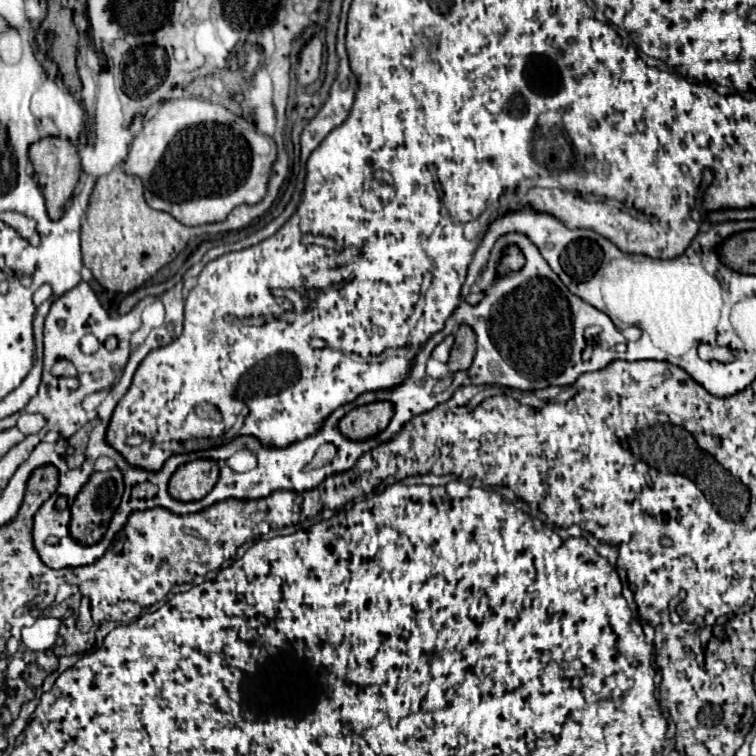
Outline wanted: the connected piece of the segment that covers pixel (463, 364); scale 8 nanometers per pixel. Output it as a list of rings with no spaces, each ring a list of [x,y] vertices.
[[[462,325],[456,333],[456,341],[454,341],[454,347],[450,351],[448,371],[450,373],[466,371],[472,365],[474,355],[476,355],[476,335],[470,327]]]

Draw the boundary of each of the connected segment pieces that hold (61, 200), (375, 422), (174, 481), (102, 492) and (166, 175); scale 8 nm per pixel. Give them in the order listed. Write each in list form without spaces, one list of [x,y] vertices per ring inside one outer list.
[[[46,137],[46,139],[40,139],[38,143],[34,143],[30,147],[30,161],[34,165],[34,171],[36,171],[36,177],[38,177],[38,185],[42,189],[42,195],[46,199],[48,215],[50,215],[50,219],[58,221],[62,217],[64,205],[72,197],[74,187],[76,187],[76,183],[80,179],[80,173],[82,173],[78,151],[76,151],[76,147],[68,139]]]
[[[388,403],[364,405],[360,409],[352,409],[340,421],[340,431],[350,441],[366,441],[376,433],[384,431],[390,419],[392,419],[392,405]]]
[[[196,459],[182,465],[168,483],[168,493],[172,499],[188,503],[206,497],[218,481],[218,463],[210,459]]]
[[[112,469],[106,473],[94,473],[70,507],[70,525],[68,525],[70,537],[76,539],[80,545],[100,543],[120,505],[122,493],[124,493],[124,481],[122,481],[122,473],[118,469]]]
[[[194,97],[168,101],[134,137],[130,153],[124,161],[124,171],[128,175],[142,179],[144,199],[152,209],[170,213],[176,221],[192,227],[218,223],[224,221],[234,207],[244,203],[254,205],[262,201],[268,191],[268,181],[272,175],[272,167],[276,163],[276,147],[274,141],[266,135],[264,137],[246,135],[250,131],[256,131],[254,123],[234,115],[222,105],[214,105],[210,101]]]

